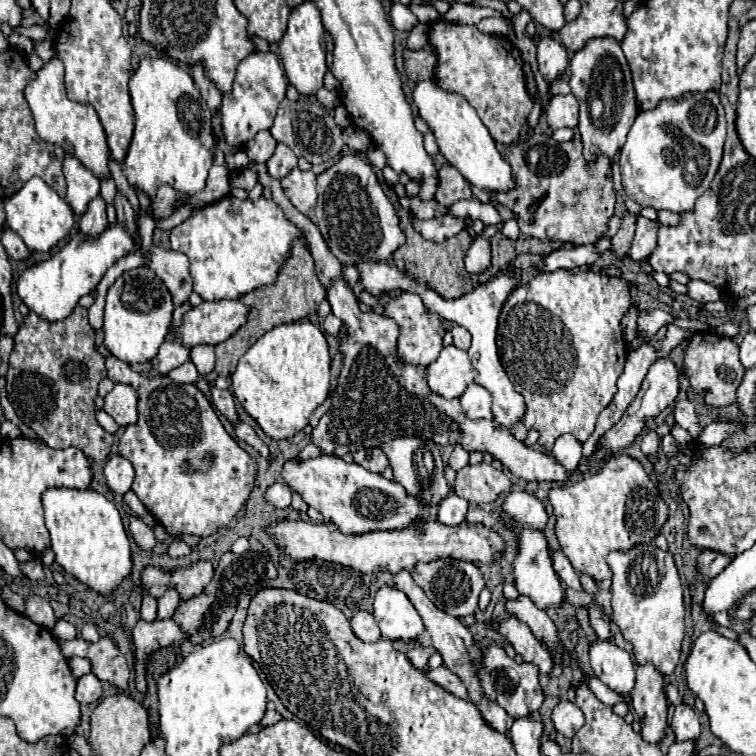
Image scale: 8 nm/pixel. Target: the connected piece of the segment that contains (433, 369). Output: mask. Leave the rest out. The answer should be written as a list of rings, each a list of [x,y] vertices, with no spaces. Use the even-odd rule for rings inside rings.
[[[448,345],[428,367],[426,379],[432,393],[444,399],[460,399],[466,387],[476,379],[476,369],[472,367],[466,351]]]

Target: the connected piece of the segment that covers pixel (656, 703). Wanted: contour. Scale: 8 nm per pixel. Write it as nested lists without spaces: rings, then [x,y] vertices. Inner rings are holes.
[[[654,665],[636,667],[636,687],[632,689],[632,707],[642,719],[642,737],[648,743],[660,743],[668,727],[668,703],[664,695],[664,679]]]

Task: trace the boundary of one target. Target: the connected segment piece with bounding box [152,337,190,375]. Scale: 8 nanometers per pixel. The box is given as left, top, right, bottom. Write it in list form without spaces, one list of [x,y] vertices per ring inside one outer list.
[[[168,337],[168,339],[162,343],[162,347],[160,347],[156,359],[152,359],[152,367],[154,367],[158,373],[166,375],[168,371],[172,371],[174,367],[186,363],[188,359],[190,359],[190,349],[184,347],[184,345],[180,345],[180,343],[176,343],[176,341],[172,341],[172,339]]]

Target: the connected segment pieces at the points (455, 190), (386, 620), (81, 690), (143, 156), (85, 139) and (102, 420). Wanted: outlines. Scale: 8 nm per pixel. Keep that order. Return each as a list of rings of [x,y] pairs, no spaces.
[[[442,165],[440,167],[440,187],[438,187],[438,193],[436,193],[436,201],[442,207],[450,207],[452,203],[456,203],[460,199],[472,199],[470,185],[456,171],[456,167]]]
[[[382,587],[374,601],[374,619],[384,639],[414,641],[424,633],[424,623],[408,597],[396,587]]]
[[[88,673],[78,679],[76,701],[78,703],[94,703],[102,697],[102,683],[94,673]]]
[[[146,57],[130,77],[130,97],[136,123],[134,137],[122,161],[122,173],[130,185],[150,199],[160,185],[170,185],[182,195],[202,191],[212,167],[216,137],[210,125],[210,109],[200,97],[192,77],[180,65],[174,65],[164,57]]]
[[[52,57],[36,73],[36,79],[26,87],[26,101],[32,109],[32,115],[36,121],[36,131],[46,143],[58,145],[66,153],[76,155],[76,159],[80,159],[80,163],[84,163],[84,167],[88,167],[100,181],[110,179],[110,169],[108,169],[110,149],[106,143],[106,133],[100,125],[100,119],[98,119],[94,107],[80,105],[66,97],[64,65],[60,63],[60,59]]]
[[[100,409],[100,411],[96,413],[96,419],[98,419],[98,423],[100,423],[108,433],[116,433],[116,431],[118,431],[116,421],[114,421],[106,411],[102,411],[102,409]]]

